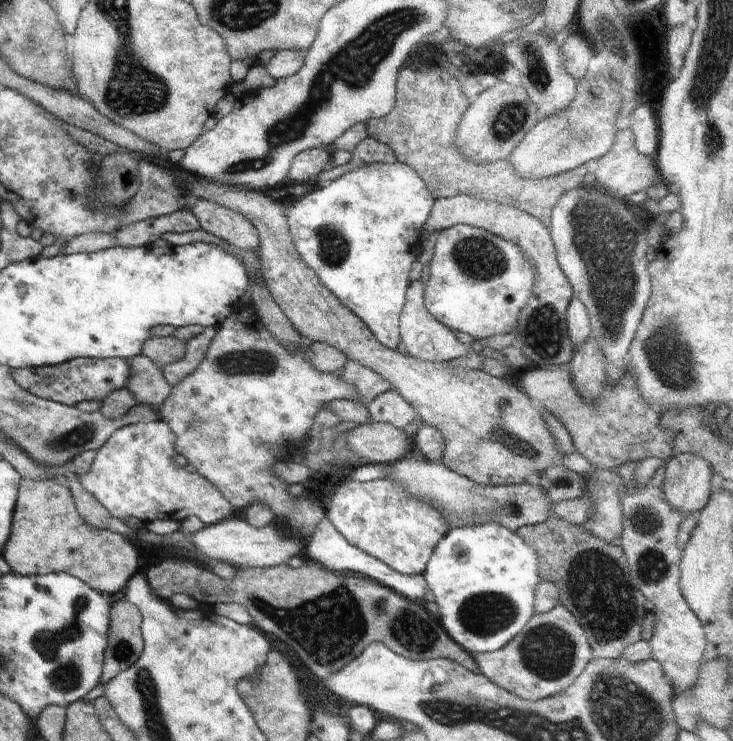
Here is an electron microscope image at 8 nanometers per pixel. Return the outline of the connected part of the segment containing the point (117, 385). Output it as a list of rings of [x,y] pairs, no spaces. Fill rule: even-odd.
[[[78,357],[68,362],[40,368],[10,369],[10,376],[24,390],[34,396],[56,401],[68,406],[75,406],[84,400],[102,400],[114,390],[127,388],[130,366],[123,358],[93,359]]]

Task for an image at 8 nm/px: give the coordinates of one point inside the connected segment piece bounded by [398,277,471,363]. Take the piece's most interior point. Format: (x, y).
(422, 336)

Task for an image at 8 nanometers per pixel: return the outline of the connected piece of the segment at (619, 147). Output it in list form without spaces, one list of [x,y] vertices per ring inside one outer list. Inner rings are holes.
[[[620,127],[619,131],[616,132],[616,142],[614,142],[612,150],[609,150],[608,154],[602,158],[597,159],[594,166],[598,168],[598,170],[594,170],[594,176],[596,176],[594,182],[598,182],[601,189],[606,190],[610,196],[620,198],[620,200],[641,190],[648,190],[654,184],[664,184],[662,176],[656,168],[655,160],[636,150],[634,134],[629,127]]]

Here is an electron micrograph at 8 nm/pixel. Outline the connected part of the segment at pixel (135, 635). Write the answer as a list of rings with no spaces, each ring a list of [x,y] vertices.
[[[119,600],[111,604],[108,648],[104,652],[102,676],[99,685],[87,694],[86,700],[93,701],[104,696],[104,686],[140,658],[144,646],[142,621],[140,610],[132,602]]]

